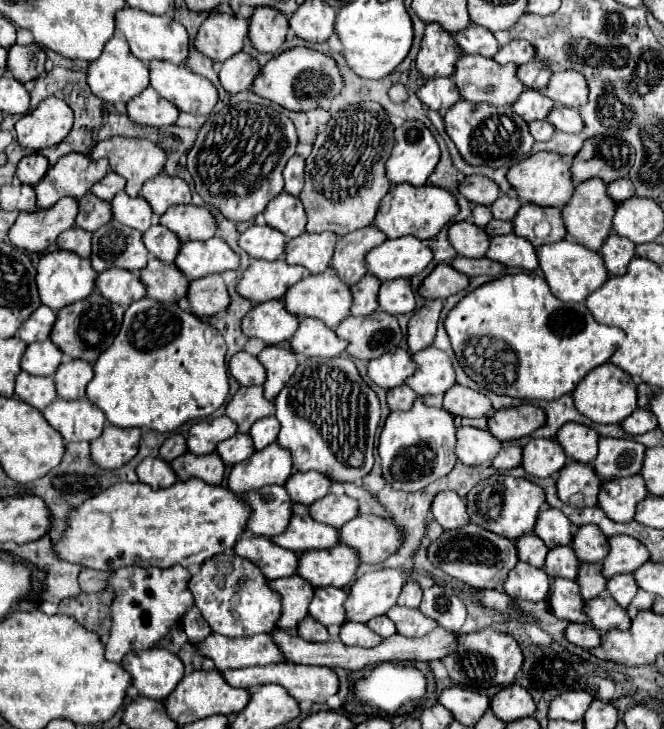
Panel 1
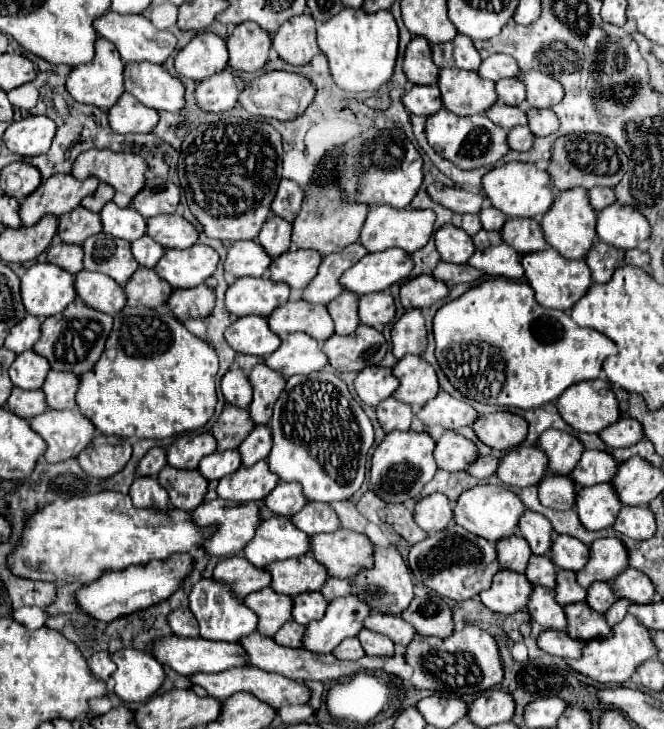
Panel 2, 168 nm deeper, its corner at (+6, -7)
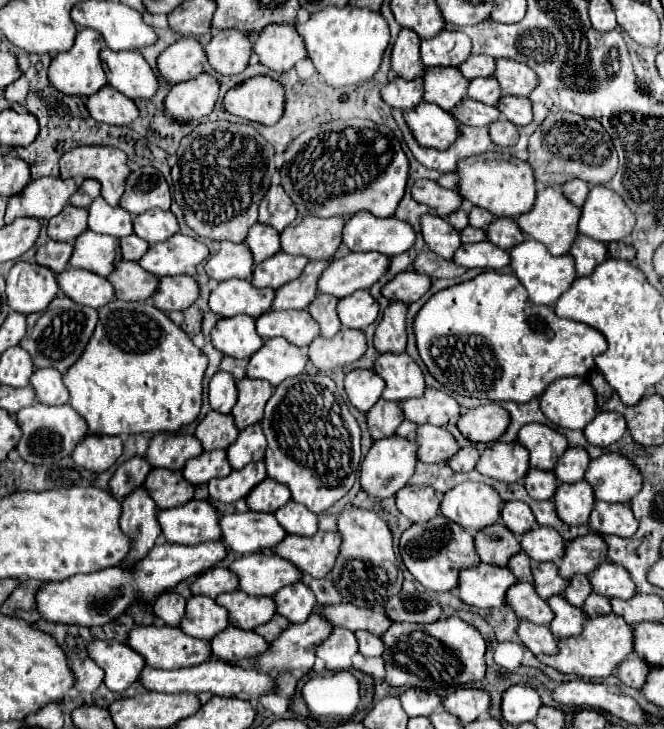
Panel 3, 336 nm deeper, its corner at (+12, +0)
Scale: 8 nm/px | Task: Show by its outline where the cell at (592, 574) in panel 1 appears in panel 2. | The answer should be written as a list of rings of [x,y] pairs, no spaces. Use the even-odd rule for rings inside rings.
[[[558,569],[558,587],[556,587],[556,601],[564,607],[568,603],[576,603],[576,601],[584,601],[586,599],[586,589],[576,581],[576,573],[574,571],[566,571],[566,569]]]

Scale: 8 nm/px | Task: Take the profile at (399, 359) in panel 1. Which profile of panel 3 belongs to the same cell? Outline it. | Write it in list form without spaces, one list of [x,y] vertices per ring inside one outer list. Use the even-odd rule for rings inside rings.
[[[352,370],[344,378],[344,390],[354,408],[368,412],[378,402],[384,390],[384,380],[372,370]]]

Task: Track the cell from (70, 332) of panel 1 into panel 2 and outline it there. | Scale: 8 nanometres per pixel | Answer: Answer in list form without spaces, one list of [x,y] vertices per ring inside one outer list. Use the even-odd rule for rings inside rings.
[[[82,301],[70,303],[62,315],[52,315],[44,319],[42,323],[42,337],[34,345],[34,351],[48,359],[50,367],[54,371],[70,371],[76,375],[82,375],[94,367],[94,363],[100,359],[104,351],[104,343],[108,335],[112,333],[112,317],[96,311],[92,307],[86,307]]]

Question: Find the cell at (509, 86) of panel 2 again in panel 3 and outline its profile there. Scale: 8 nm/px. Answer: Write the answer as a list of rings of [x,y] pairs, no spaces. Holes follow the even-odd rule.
[[[476,78],[468,84],[468,98],[482,104],[496,104],[500,98],[500,88],[492,78]]]

